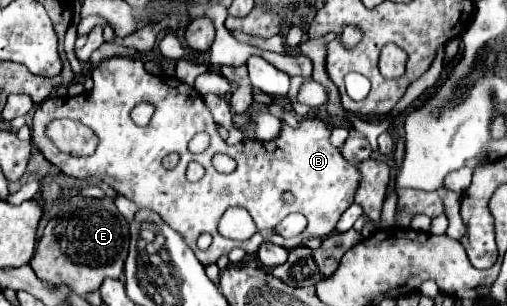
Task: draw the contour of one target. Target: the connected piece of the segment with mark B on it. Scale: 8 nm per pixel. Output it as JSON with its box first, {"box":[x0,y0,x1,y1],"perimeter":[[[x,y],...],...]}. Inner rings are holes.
{"box":[33,56,359,266],"perimeter":[[[115,56],[109,60],[103,60],[99,66],[93,68],[93,90],[85,92],[81,96],[65,96],[65,98],[49,98],[45,100],[45,104],[41,104],[33,116],[33,140],[37,144],[37,148],[43,152],[43,156],[55,164],[63,174],[71,176],[71,178],[79,178],[79,180],[87,180],[87,182],[107,182],[117,194],[133,200],[137,206],[145,206],[155,210],[169,226],[173,226],[173,230],[177,230],[185,242],[193,248],[195,256],[199,258],[201,264],[209,266],[215,264],[221,256],[227,256],[233,248],[243,248],[247,254],[255,254],[259,250],[261,244],[265,242],[273,242],[279,244],[287,250],[297,248],[297,246],[305,246],[305,242],[309,238],[325,238],[329,234],[335,232],[335,226],[341,218],[341,214],[353,204],[353,196],[357,190],[357,182],[359,182],[359,172],[351,162],[345,162],[343,154],[331,144],[331,130],[327,128],[327,124],[319,118],[303,118],[299,120],[299,126],[293,128],[289,124],[281,126],[281,132],[277,138],[269,140],[269,142],[261,142],[261,140],[241,140],[235,146],[227,146],[225,140],[221,138],[221,134],[217,132],[217,126],[213,122],[213,116],[209,114],[201,94],[187,86],[185,82],[177,80],[177,78],[167,78],[167,76],[157,76],[145,70],[145,64],[141,60],[133,60],[133,58],[123,58],[123,56]],[[139,102],[151,102],[155,106],[155,114],[151,118],[151,122],[147,126],[137,126],[131,118],[129,112],[139,104]],[[59,118],[73,118],[83,122],[85,126],[89,126],[97,136],[99,136],[99,146],[95,150],[95,154],[91,156],[83,156],[83,158],[75,158],[69,156],[65,152],[61,152],[51,138],[45,134],[47,124]],[[197,132],[209,132],[211,136],[211,144],[205,152],[201,154],[191,154],[187,150],[187,142],[197,134]],[[171,152],[177,152],[181,156],[179,164],[173,170],[165,170],[163,168],[163,158]],[[215,154],[229,154],[235,162],[237,162],[237,170],[231,174],[219,174],[213,166],[213,156]],[[189,162],[199,162],[201,166],[205,166],[205,176],[199,182],[189,182],[185,178],[185,170]],[[291,192],[293,194],[293,202],[287,204],[283,200],[283,194]],[[231,206],[241,206],[245,208],[253,222],[257,224],[257,232],[247,240],[247,242],[237,242],[237,240],[229,240],[223,238],[217,230],[221,216],[225,214],[227,208]],[[291,212],[303,212],[307,218],[307,228],[303,234],[299,234],[293,240],[281,238],[275,234],[275,226]],[[209,232],[213,236],[213,244],[207,250],[199,250],[197,248],[197,238],[199,234]]]}

